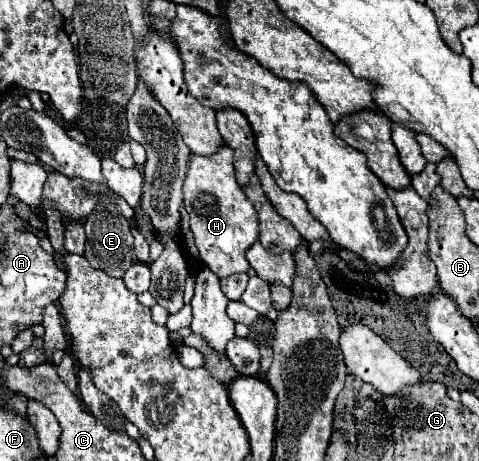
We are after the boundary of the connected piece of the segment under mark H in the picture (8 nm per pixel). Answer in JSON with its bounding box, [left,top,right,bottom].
[184,146,260,278]

